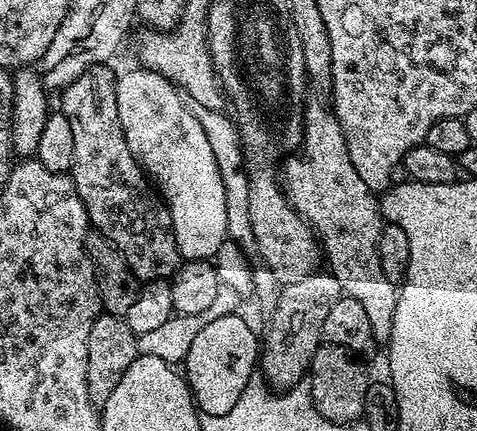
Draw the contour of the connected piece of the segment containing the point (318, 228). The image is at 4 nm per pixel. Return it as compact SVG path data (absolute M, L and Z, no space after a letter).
M311 103L303 108L304 138L298 150L282 163L282 190L289 205L316 232L327 270L338 281L341 292L362 304L370 316L377 344L384 345L392 336L398 290L397 284L386 281L378 257L378 241L386 223L373 188L365 185L354 170L342 125L325 104L324 108L320 103Z

